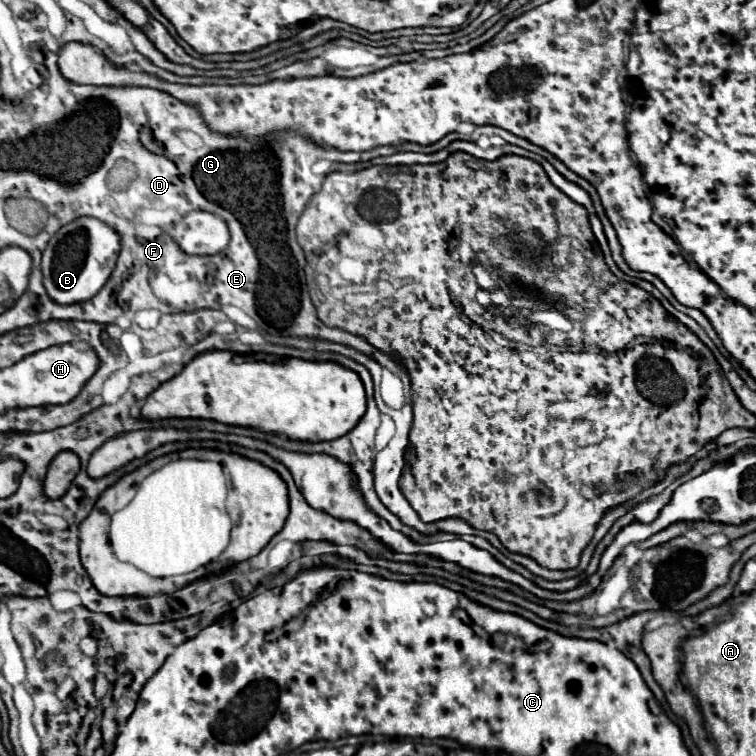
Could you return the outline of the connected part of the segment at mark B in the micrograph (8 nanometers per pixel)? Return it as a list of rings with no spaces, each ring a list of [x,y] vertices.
[[[81,216],[61,226],[59,232],[49,240],[41,260],[43,284],[51,300],[55,300],[57,304],[75,304],[93,298],[111,276],[119,250],[121,250],[119,232],[99,218]]]

